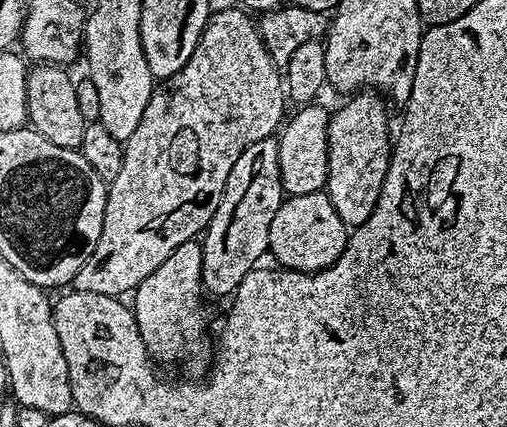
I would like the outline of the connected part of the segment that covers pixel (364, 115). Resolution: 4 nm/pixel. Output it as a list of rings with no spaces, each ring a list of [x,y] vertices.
[[[361,91],[347,101],[339,110],[331,113],[329,127],[329,176],[327,176],[326,194],[333,203],[337,215],[341,215],[348,227],[363,225],[369,215],[377,209],[377,199],[385,183],[387,168],[393,160],[393,133],[387,130],[387,109],[384,98],[371,91]]]

